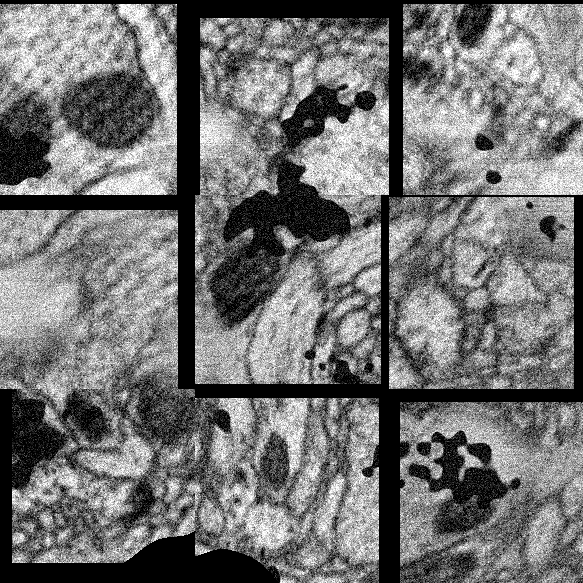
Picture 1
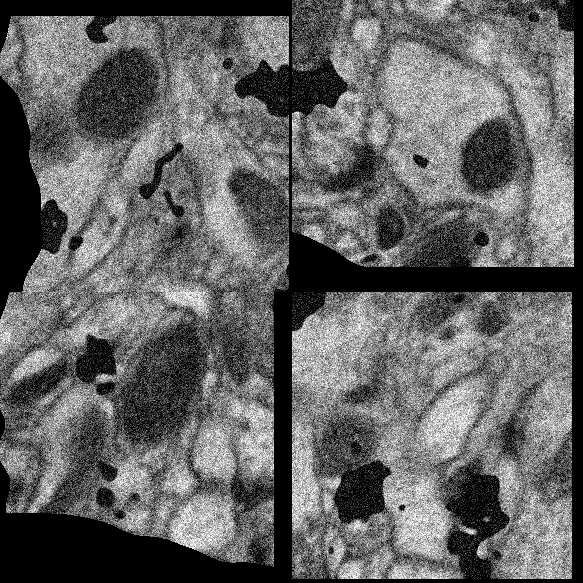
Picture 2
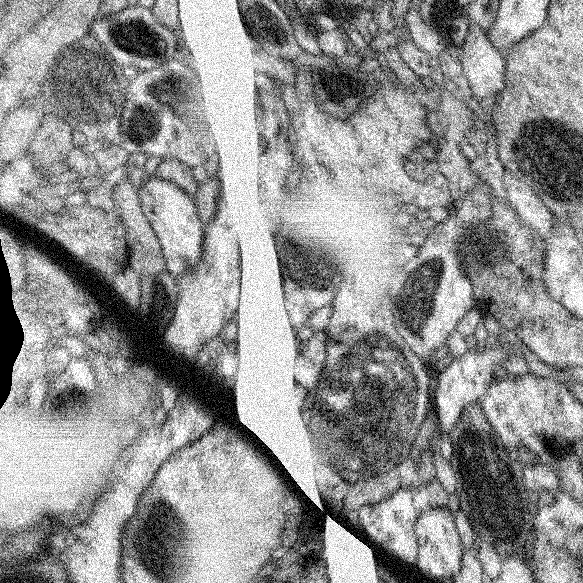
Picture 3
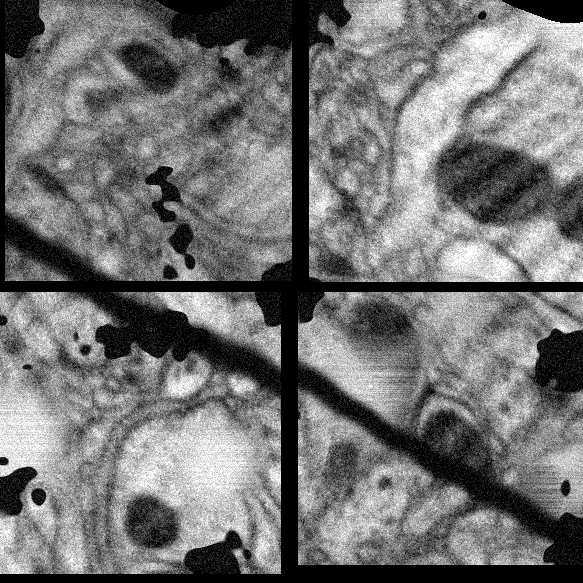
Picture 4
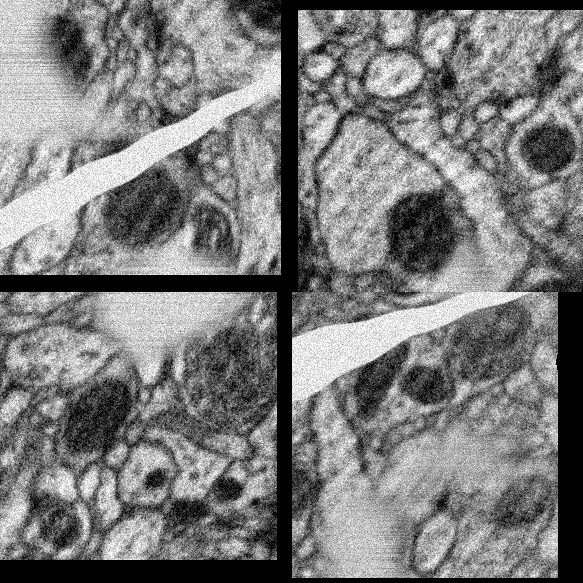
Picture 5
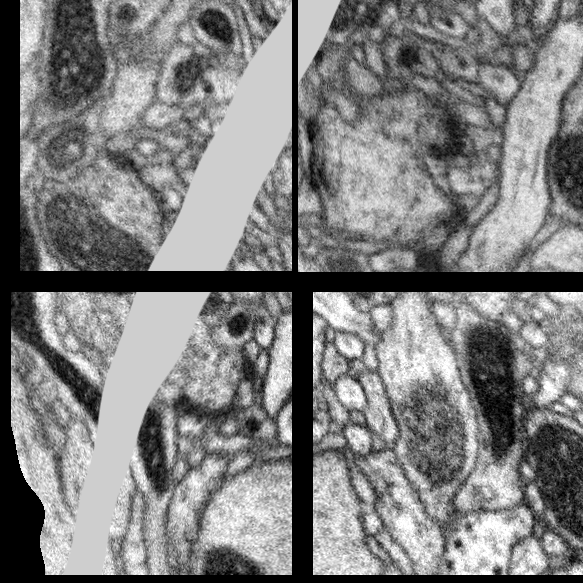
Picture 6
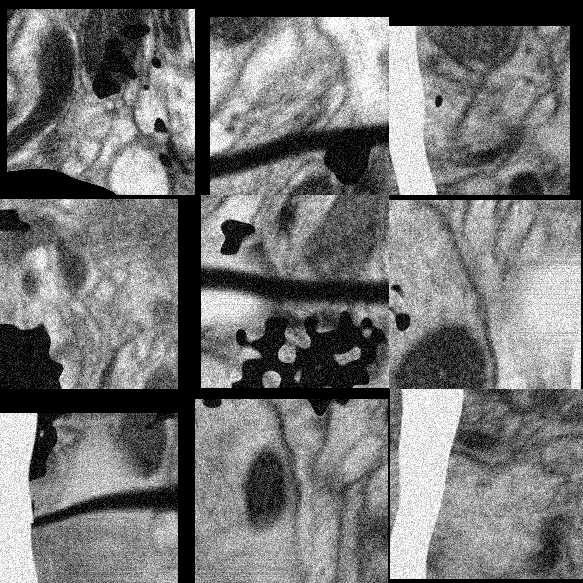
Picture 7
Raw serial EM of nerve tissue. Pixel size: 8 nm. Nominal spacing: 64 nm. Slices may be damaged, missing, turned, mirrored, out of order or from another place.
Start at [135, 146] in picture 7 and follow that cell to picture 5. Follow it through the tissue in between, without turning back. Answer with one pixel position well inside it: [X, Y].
[136, 538]

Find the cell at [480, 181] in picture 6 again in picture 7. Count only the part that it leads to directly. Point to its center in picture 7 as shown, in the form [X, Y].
[556, 384]

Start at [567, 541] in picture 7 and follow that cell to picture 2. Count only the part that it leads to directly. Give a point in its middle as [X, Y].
[409, 394]

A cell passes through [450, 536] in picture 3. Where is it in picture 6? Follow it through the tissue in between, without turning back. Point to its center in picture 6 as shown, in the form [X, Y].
[527, 562]

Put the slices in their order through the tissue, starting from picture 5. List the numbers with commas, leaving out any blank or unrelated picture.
5, 3, 2, 7, 6, 4, 1

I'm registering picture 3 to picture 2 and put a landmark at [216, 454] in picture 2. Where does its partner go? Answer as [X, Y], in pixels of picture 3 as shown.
[438, 554]

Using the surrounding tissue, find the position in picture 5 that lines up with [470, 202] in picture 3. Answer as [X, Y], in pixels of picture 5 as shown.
[141, 114]

